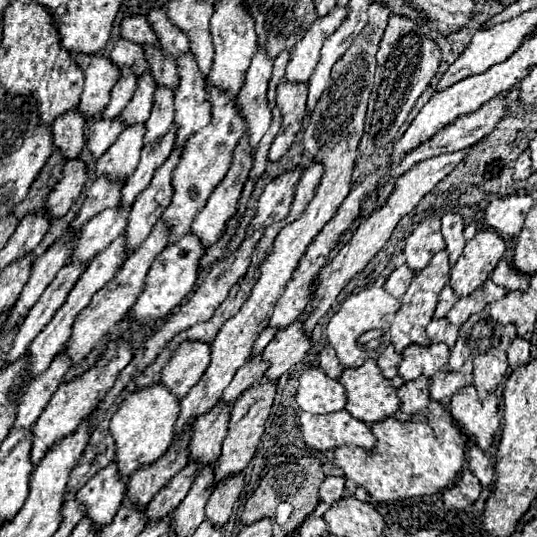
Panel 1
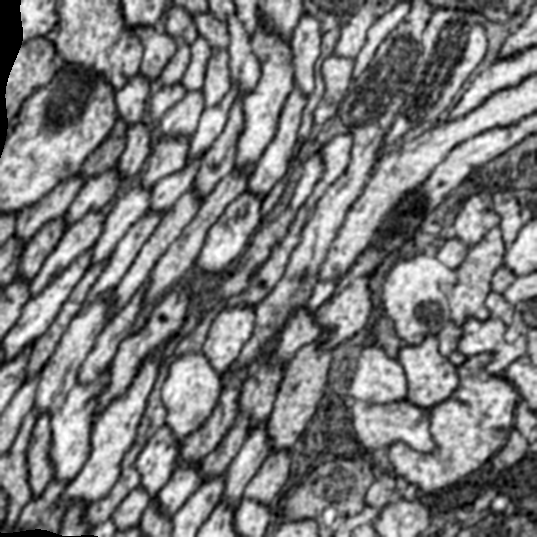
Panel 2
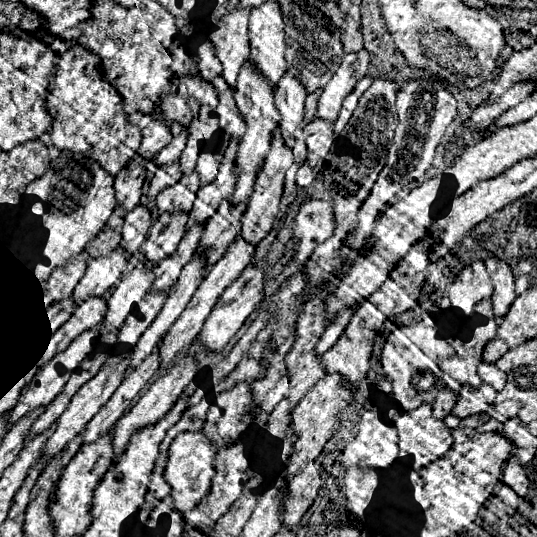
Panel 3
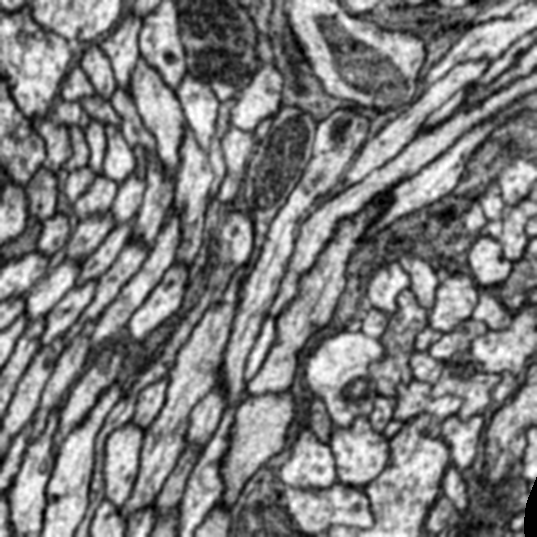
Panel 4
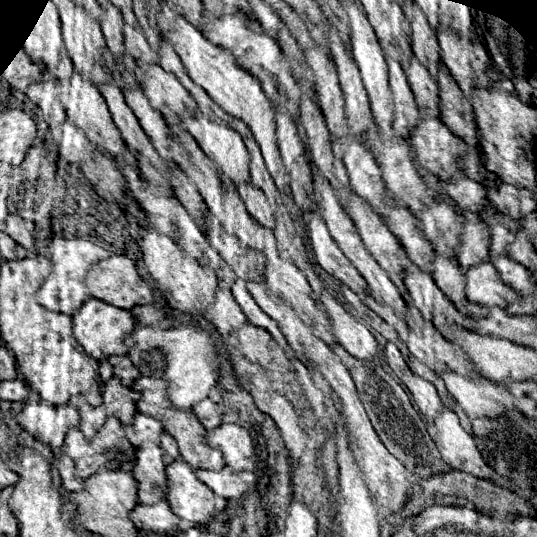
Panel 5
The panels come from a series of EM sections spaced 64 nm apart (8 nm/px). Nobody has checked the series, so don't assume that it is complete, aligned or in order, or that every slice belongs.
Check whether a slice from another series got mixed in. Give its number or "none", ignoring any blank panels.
none

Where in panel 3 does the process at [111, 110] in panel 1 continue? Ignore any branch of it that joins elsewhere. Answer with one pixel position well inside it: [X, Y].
[173, 153]

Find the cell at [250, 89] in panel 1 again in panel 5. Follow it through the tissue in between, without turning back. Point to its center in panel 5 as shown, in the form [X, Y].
[485, 401]

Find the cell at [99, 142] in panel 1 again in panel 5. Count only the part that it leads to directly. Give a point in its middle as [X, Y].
[501, 240]

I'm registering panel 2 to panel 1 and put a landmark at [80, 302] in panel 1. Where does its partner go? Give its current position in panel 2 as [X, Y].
[142, 267]

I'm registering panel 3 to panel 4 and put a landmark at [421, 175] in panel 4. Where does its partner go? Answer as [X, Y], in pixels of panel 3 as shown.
[512, 167]

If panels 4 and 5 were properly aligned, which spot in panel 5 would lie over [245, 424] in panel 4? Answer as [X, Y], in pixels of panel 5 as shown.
[194, 262]

